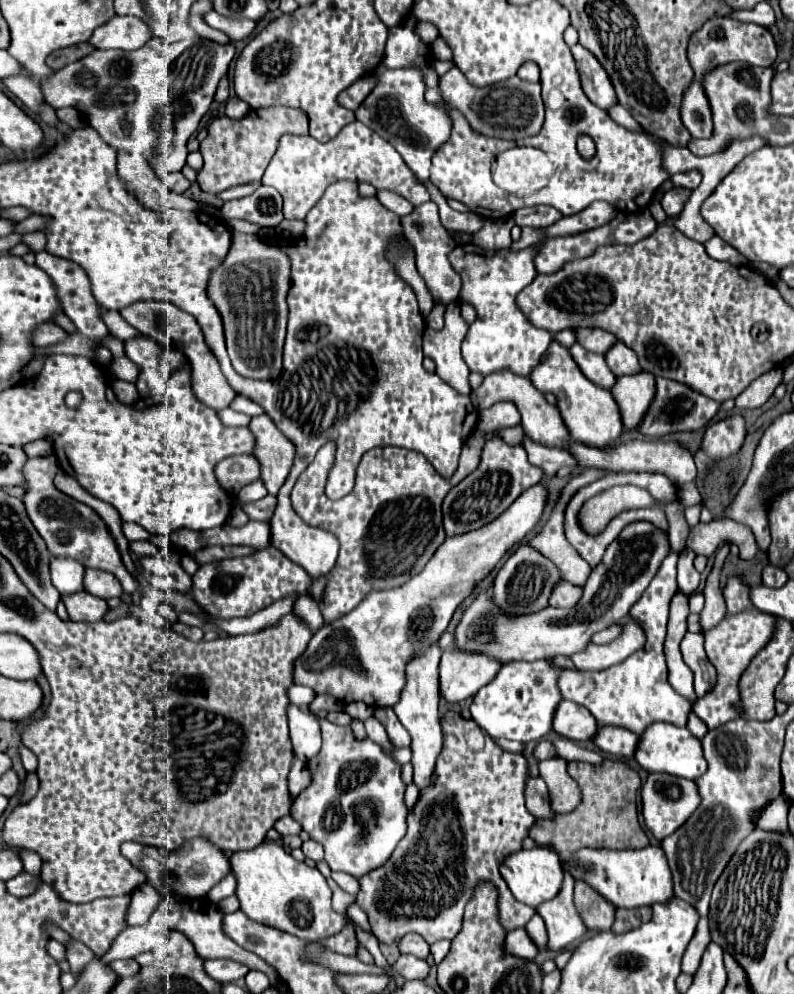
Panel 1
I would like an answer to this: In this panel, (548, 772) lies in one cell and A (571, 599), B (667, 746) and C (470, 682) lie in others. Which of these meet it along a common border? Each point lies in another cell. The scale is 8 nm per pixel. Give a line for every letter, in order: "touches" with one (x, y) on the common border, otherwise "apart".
A: apart
B: apart
C: apart

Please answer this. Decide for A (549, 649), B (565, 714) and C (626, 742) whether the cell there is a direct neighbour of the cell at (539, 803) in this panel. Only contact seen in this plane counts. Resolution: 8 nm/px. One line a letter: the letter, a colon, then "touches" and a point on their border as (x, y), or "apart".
A: apart
B: apart
C: apart

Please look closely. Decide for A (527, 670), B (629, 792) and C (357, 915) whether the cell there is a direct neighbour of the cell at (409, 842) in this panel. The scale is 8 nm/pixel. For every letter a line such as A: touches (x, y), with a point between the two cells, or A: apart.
A: touches (482, 728)
B: touches (533, 827)
C: touches (364, 913)

